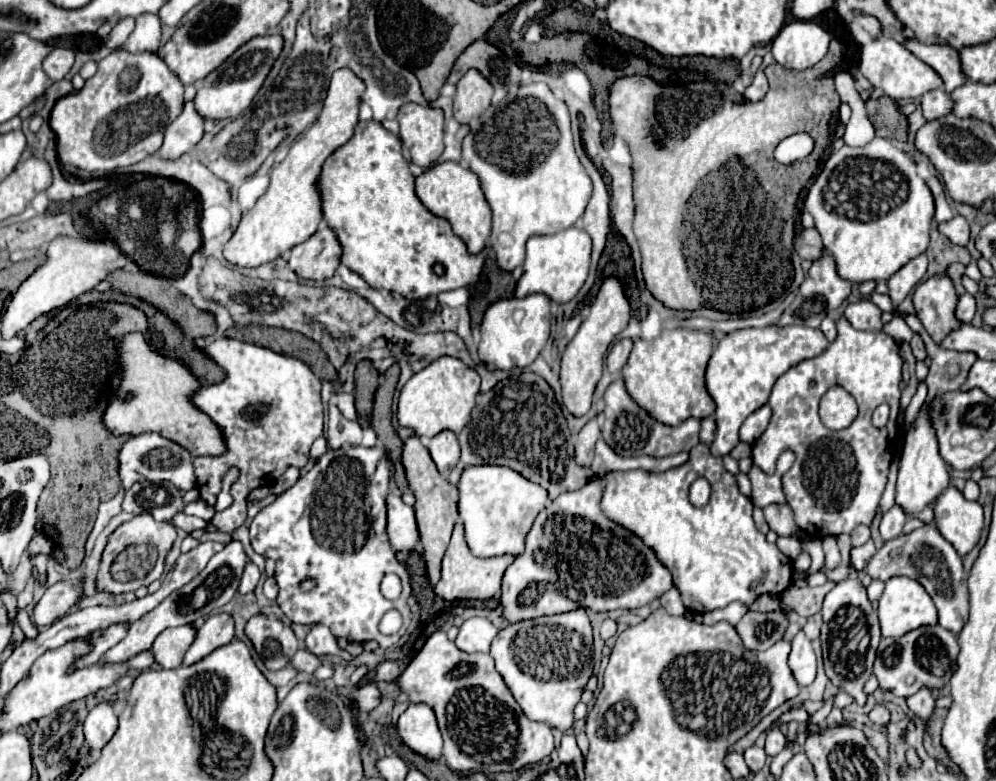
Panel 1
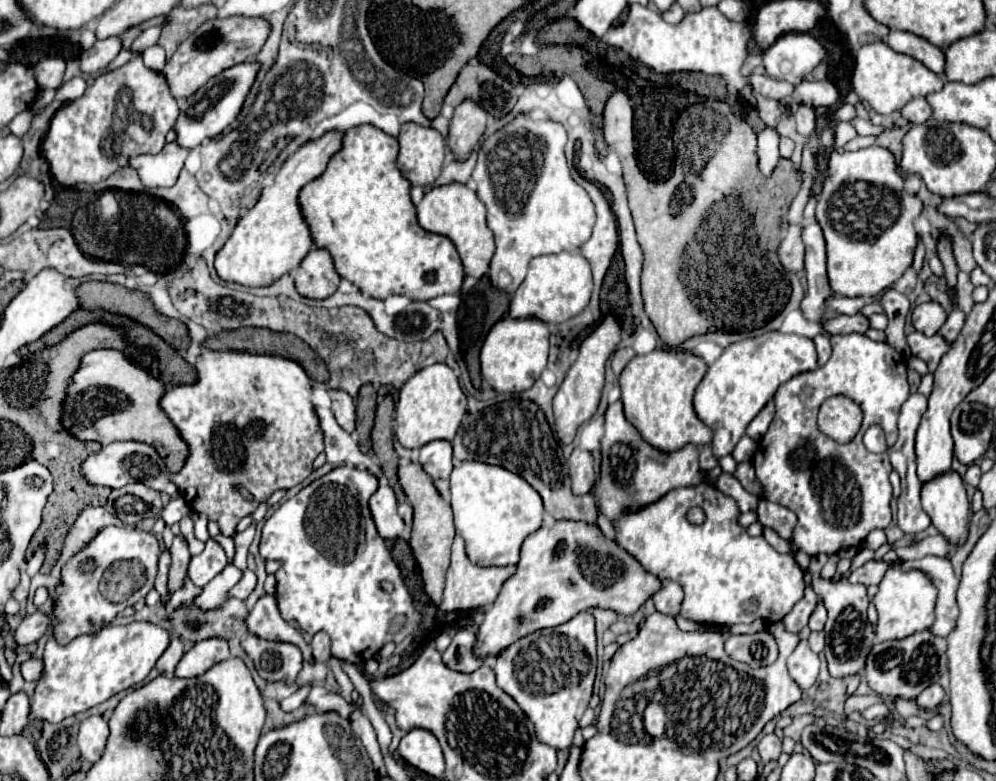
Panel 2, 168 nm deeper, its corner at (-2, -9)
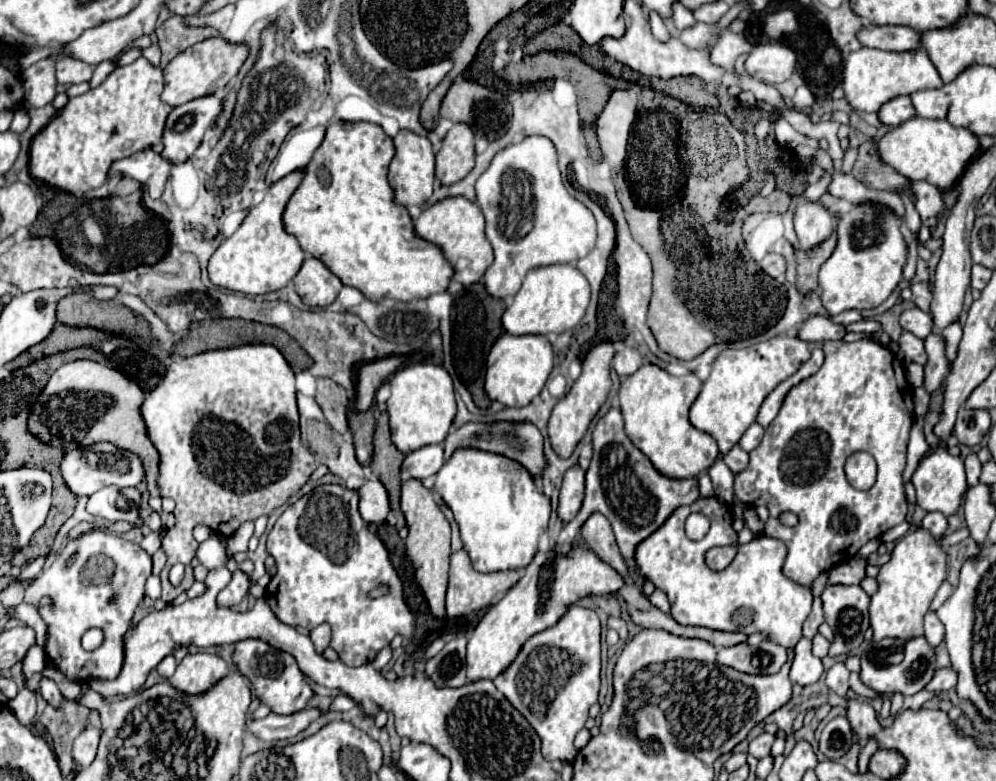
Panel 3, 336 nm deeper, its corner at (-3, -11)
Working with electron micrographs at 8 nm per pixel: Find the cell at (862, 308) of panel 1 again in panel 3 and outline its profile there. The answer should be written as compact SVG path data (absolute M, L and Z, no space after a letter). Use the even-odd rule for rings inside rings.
M813 315L809 317L801 329L799 329L799 339L803 341L813 341L813 343L823 343L831 339L843 339L845 337L845 327L833 323L829 317Z

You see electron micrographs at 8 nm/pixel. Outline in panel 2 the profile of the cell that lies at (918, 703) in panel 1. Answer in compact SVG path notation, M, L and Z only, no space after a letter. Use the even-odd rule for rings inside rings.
M934 683L934 685L926 687L926 689L918 695L916 701L918 701L920 707L928 707L928 709L932 709L932 707L938 707L938 705L942 703L944 697L946 697L946 693L944 693L942 685L940 685L940 683Z

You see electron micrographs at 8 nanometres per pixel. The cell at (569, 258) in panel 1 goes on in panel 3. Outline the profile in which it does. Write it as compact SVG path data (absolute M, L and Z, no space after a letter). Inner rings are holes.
M557 263L547 267L531 269L515 295L515 301L503 313L503 327L511 335L527 335L527 333L563 333L573 329L585 315L589 307L589 281L587 277L569 263Z

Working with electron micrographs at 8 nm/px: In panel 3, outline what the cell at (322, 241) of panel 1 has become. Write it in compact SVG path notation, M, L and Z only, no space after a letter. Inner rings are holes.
M309 257L293 277L293 285L301 301L309 307L327 307L339 295L343 283L325 267L323 261Z

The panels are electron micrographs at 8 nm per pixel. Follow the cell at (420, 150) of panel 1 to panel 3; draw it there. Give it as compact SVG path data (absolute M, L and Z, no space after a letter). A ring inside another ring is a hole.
M399 131L397 137L393 139L395 143L395 157L389 165L389 183L395 191L395 201L403 207L411 205L423 205L431 193L433 193L433 183L435 183L435 151L433 145L427 137L421 137L413 131Z

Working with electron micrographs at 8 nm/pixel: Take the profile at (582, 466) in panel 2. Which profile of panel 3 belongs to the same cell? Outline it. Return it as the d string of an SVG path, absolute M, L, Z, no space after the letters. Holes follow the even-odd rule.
M575 465L565 473L559 497L559 517L565 523L579 513L583 497L585 497L585 471L579 465Z

